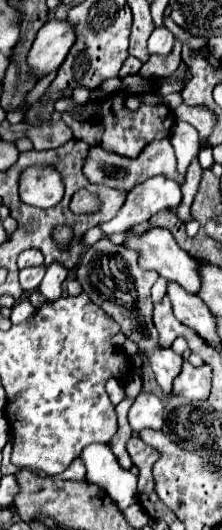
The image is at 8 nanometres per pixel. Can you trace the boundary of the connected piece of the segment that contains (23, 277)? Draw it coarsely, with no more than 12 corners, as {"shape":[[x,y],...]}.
{"shape":[[46,267],[22,269],[20,285],[26,293],[40,285]]}

